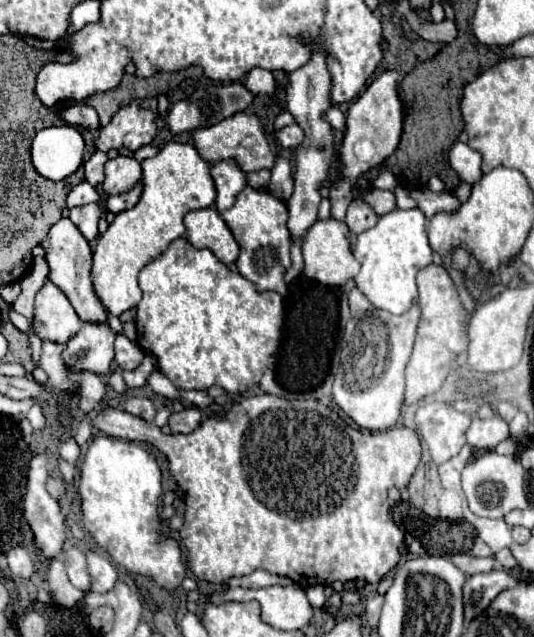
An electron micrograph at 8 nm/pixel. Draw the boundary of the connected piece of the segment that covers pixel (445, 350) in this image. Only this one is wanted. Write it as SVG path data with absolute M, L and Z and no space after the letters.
M428 265L420 269L418 277L418 299L420 299L420 325L418 325L418 337L414 343L414 353L406 369L406 395L404 403L412 405L422 401L426 395L432 395L440 389L442 381L450 373L456 357L466 349L468 339L464 337L464 325L462 319L466 315L464 307L460 305L458 291L444 267Z

